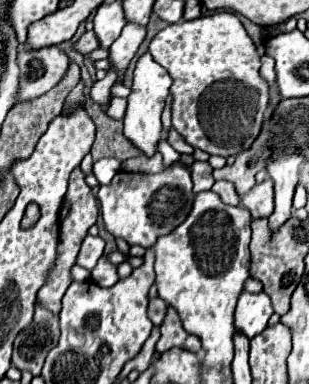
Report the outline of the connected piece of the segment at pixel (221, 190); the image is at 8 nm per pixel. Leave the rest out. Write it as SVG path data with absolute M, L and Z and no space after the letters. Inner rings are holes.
M216 181L212 191L218 193L220 199L224 203L228 203L228 205L238 205L240 203L240 195L236 193L236 187L232 183L228 183L228 181Z

